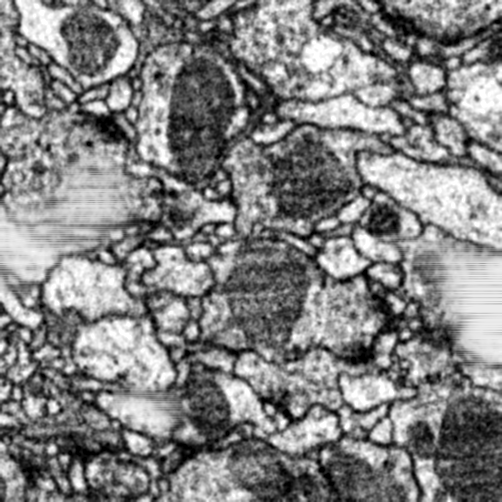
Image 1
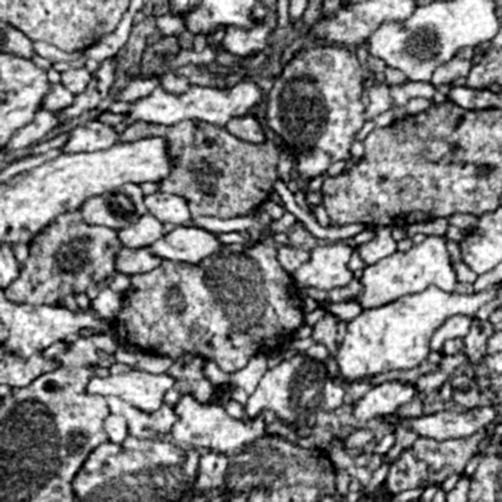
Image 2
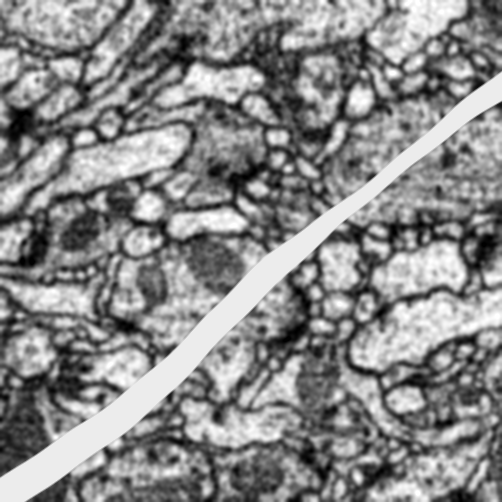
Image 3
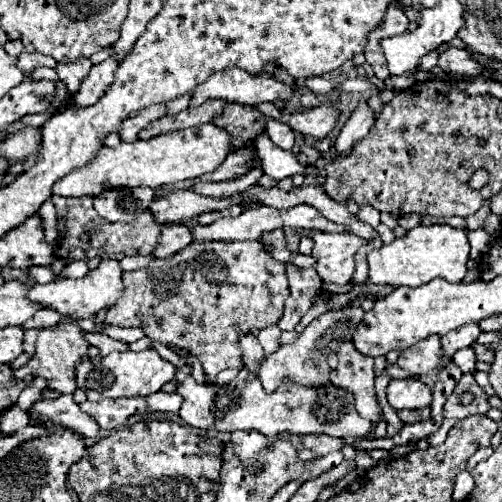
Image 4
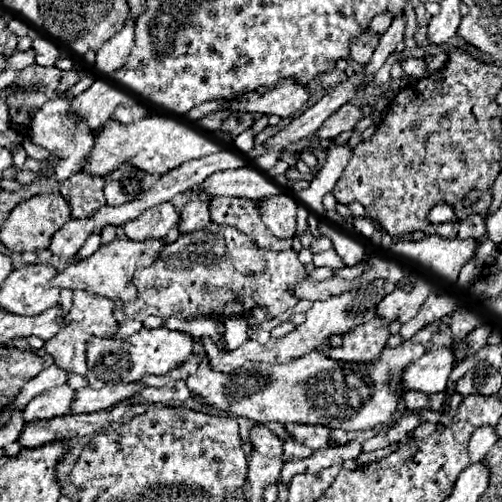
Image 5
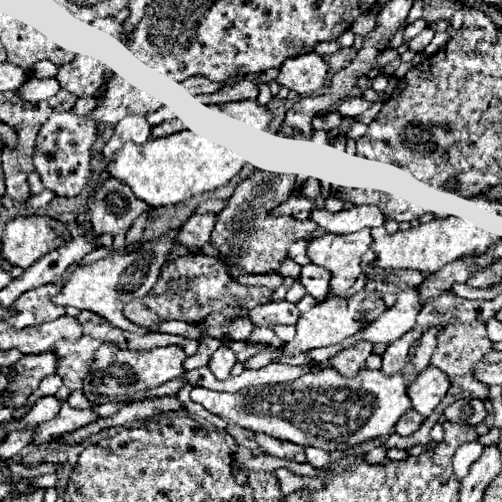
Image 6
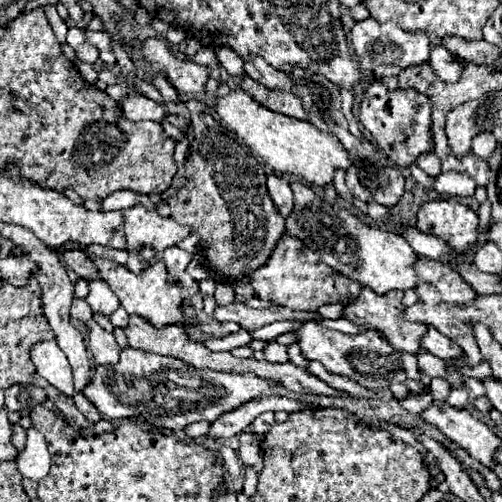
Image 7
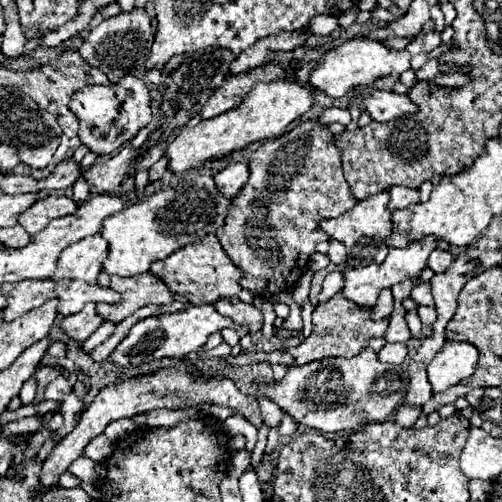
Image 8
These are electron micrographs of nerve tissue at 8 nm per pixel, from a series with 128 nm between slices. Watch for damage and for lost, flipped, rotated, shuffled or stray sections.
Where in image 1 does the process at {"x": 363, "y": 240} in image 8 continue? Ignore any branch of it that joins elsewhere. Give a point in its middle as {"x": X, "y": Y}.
{"x": 174, "y": 273}

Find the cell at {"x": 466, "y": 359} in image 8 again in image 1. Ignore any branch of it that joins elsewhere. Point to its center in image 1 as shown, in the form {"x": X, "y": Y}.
{"x": 138, "y": 413}

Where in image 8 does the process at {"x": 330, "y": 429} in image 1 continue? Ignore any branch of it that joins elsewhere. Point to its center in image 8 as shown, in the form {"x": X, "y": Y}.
{"x": 333, "y": 394}

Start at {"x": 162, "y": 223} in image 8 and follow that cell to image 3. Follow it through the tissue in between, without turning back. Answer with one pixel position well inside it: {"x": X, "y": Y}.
{"x": 59, "y": 299}

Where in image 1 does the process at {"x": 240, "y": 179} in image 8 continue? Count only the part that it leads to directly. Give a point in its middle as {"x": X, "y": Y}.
{"x": 389, "y": 276}

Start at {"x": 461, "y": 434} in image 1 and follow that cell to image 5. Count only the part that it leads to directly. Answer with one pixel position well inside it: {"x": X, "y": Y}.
{"x": 24, "y": 484}

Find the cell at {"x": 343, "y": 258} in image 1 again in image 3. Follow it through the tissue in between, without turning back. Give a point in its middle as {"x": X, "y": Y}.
{"x": 181, "y": 226}

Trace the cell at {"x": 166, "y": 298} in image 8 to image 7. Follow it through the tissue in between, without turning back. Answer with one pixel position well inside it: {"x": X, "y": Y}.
{"x": 380, "y": 313}

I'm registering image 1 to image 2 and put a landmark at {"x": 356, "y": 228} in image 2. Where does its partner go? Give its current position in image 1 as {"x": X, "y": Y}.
{"x": 140, "y": 225}

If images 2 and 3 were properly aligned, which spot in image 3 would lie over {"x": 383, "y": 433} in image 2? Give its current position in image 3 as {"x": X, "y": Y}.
{"x": 386, "y": 441}

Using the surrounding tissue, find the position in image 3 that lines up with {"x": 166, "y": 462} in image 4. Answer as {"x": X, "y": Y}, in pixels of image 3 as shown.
{"x": 175, "y": 474}

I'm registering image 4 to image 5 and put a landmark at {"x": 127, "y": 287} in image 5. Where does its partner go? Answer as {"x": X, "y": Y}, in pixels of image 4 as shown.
{"x": 121, "y": 298}

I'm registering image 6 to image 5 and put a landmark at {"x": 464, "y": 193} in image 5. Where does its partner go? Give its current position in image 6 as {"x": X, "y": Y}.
{"x": 477, "y": 168}

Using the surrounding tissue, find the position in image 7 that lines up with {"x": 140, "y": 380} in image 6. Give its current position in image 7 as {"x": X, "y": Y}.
{"x": 355, "y": 370}

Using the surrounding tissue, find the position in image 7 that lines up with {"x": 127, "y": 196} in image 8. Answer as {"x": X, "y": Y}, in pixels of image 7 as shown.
{"x": 365, "y": 199}

